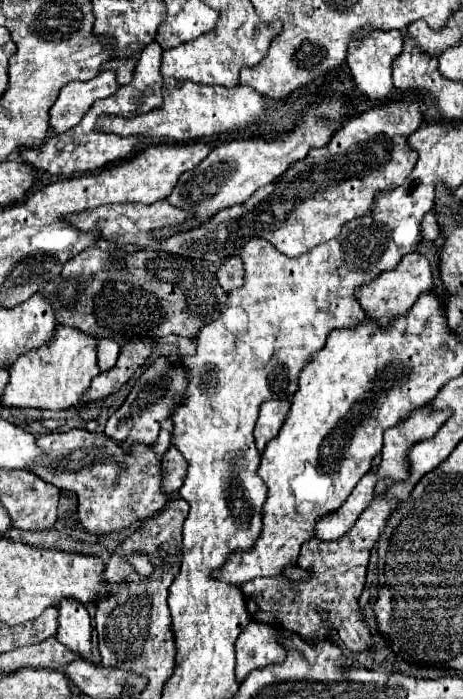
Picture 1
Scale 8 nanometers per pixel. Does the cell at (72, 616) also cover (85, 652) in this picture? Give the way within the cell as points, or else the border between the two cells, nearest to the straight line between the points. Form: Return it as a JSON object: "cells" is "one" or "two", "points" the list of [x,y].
{"cells":"one","points":[[80,634]]}

